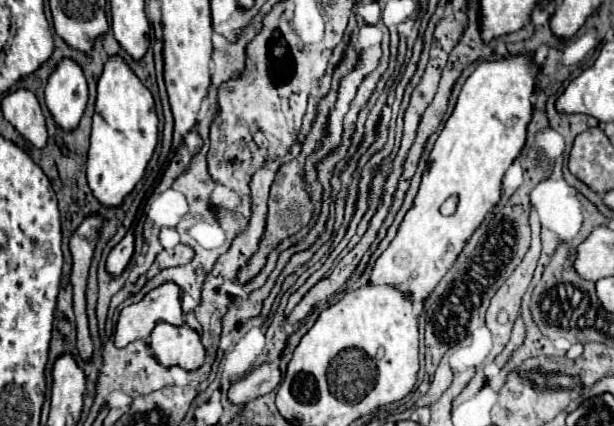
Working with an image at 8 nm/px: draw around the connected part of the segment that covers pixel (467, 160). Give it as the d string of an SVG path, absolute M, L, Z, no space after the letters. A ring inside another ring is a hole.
M509 56L497 62L483 62L475 68L475 72L463 84L453 114L447 118L445 128L441 130L429 154L429 166L421 176L419 192L413 200L413 206L407 210L405 218L401 220L397 236L393 238L389 248L377 258L369 276L369 284L391 284L393 288L401 290L411 302L425 300L435 290L435 286L445 276L445 272L455 264L469 236L483 222L485 214L499 202L503 174L519 156L525 144L525 132L533 112L533 104L531 104L533 88L535 88L535 78L531 74L531 58L527 56ZM449 196L457 196L459 204L451 216L443 216L439 208Z

